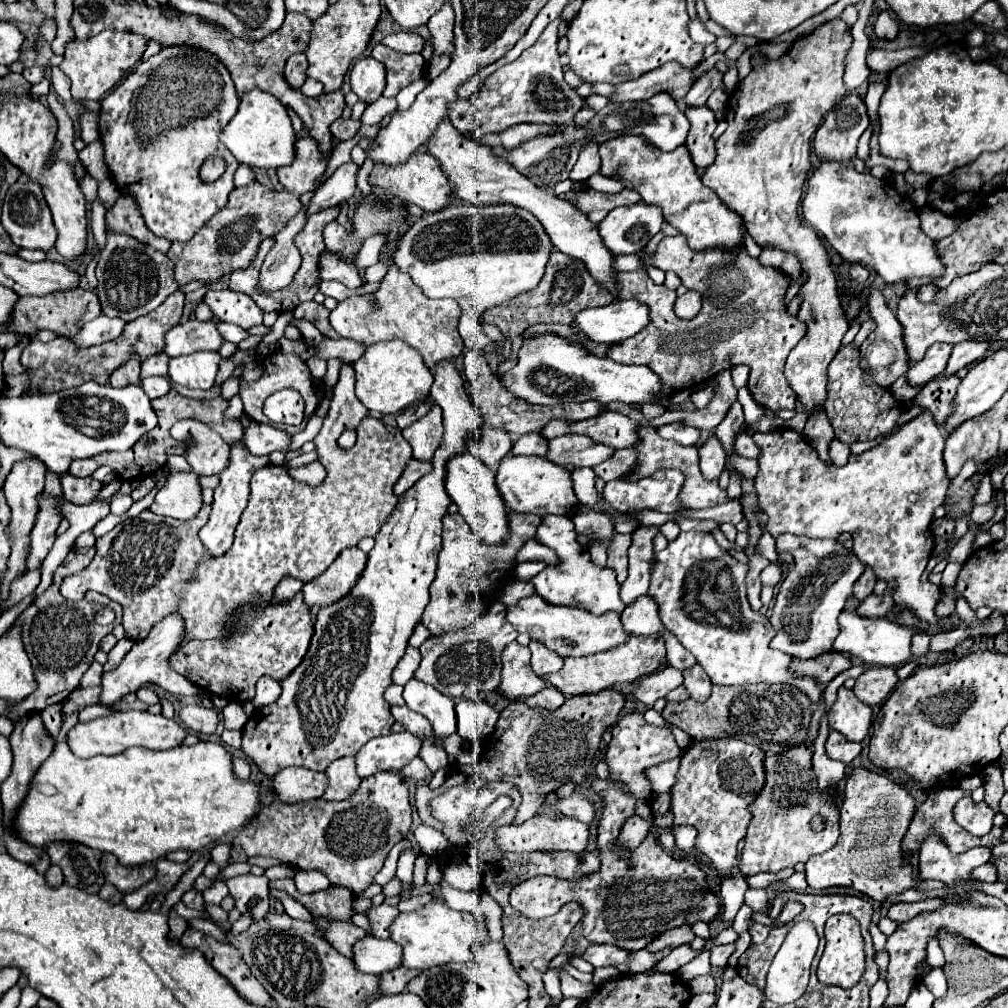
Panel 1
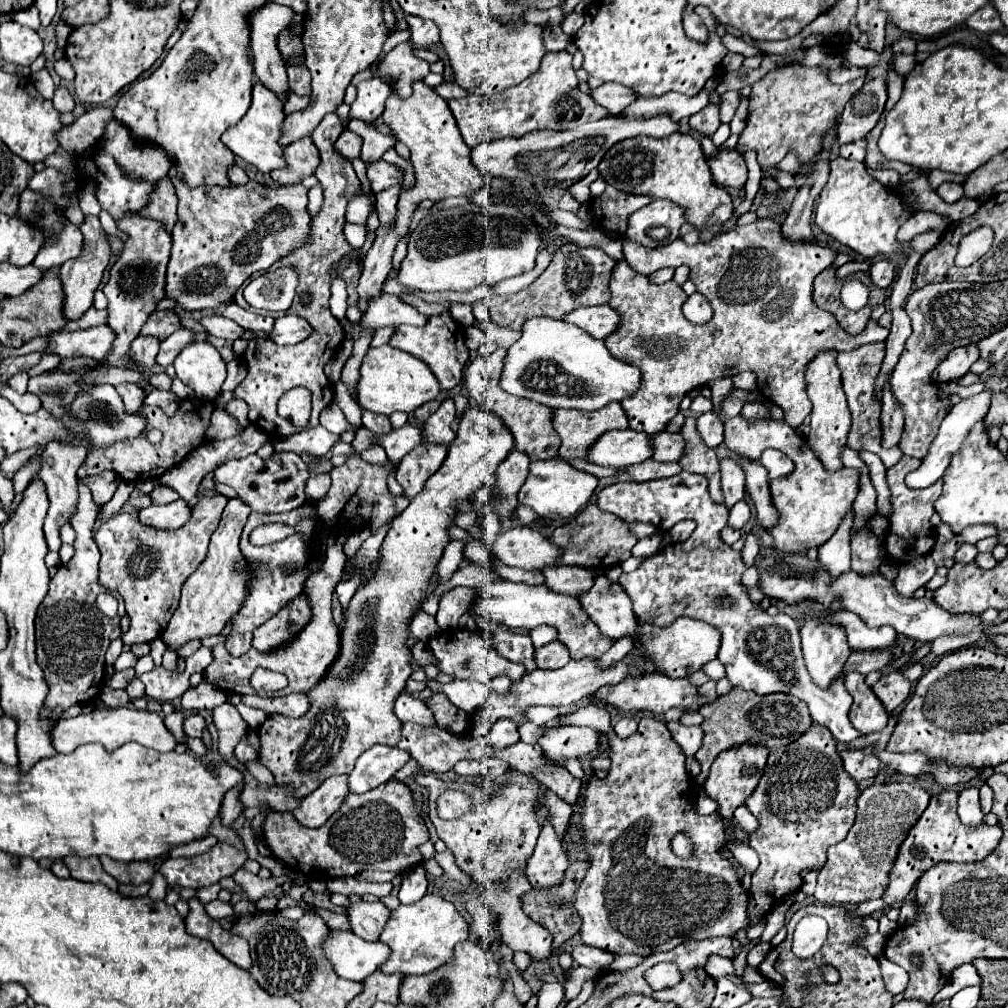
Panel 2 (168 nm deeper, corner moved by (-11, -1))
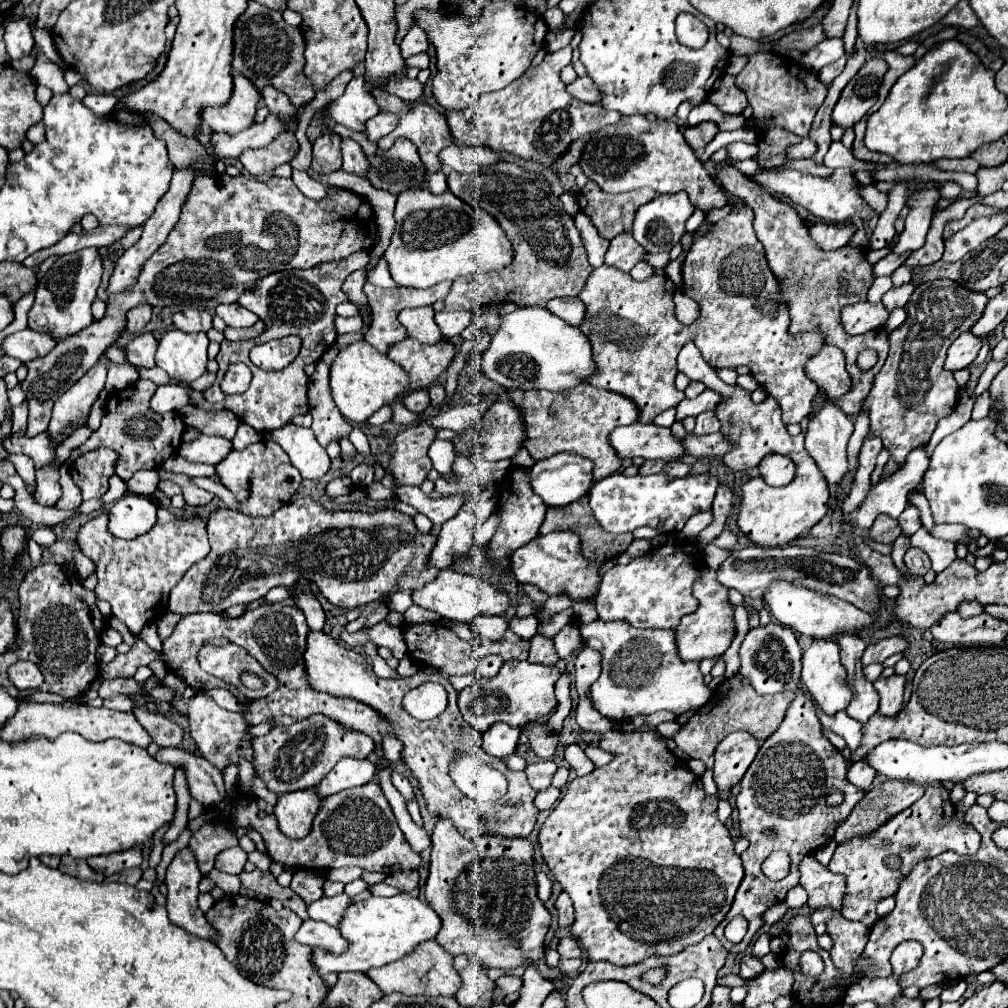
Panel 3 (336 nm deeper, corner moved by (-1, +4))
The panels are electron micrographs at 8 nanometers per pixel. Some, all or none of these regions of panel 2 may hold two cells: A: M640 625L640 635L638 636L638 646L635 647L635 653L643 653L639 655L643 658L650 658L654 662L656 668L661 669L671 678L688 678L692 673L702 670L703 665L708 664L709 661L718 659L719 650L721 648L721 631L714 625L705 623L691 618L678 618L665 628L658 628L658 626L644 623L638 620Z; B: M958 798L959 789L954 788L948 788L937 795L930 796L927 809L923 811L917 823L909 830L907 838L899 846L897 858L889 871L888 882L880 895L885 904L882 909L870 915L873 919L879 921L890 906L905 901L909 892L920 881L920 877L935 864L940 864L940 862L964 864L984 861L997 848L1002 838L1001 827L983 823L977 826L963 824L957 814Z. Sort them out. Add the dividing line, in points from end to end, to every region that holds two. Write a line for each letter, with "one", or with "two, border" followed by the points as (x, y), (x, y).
A: one
B: one

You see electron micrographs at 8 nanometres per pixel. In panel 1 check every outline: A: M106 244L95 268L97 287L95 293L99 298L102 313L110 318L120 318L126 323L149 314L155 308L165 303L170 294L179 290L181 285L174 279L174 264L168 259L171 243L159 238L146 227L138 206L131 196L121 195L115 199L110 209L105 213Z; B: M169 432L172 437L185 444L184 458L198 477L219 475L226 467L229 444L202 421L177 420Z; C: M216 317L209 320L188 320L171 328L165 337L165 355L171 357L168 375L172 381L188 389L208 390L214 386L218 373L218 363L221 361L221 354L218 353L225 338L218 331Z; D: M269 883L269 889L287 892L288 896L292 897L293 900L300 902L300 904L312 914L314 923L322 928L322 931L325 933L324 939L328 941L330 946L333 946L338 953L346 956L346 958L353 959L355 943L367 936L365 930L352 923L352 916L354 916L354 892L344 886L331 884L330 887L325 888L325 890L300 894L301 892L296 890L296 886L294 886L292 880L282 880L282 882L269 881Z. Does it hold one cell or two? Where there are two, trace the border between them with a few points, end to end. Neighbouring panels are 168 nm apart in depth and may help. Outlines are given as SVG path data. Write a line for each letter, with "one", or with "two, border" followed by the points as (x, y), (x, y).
A: two, border (107, 235), (127, 234), (133, 239), (137, 239), (155, 250), (166, 254)
B: one
C: two, border (217, 351), (197, 349), (190, 353), (171, 357)
D: two, border (313, 918), (322, 917), (330, 920), (349, 921), (351, 923)

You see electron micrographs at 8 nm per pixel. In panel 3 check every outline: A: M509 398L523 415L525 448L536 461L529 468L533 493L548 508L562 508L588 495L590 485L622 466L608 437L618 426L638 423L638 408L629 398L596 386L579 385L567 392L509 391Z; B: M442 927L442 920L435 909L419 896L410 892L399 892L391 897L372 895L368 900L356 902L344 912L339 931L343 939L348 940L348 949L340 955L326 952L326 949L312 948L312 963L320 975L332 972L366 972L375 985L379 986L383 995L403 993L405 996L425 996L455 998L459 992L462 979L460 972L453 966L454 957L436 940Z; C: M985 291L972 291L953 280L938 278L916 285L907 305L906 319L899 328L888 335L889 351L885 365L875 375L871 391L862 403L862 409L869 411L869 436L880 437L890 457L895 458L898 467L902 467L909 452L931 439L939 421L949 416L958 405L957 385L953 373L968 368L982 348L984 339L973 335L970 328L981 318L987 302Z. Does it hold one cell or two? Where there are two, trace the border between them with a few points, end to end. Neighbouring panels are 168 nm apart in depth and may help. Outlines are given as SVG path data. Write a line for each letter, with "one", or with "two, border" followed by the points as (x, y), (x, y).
A: two, border (535, 460), (560, 452), (574, 453), (587, 457), (591, 460), (591, 473), (594, 480)
B: two, border (435, 939), (426, 939), (402, 957), (380, 966), (370, 967), (365, 971)
C: two, border (969, 331), (963, 331), (945, 352), (943, 366), (953, 372)

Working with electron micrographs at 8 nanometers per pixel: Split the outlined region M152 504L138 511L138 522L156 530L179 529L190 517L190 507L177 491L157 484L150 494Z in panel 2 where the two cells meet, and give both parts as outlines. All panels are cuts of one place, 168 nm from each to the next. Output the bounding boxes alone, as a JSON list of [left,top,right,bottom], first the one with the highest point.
[[150,484,180,505],[138,499,190,530]]

